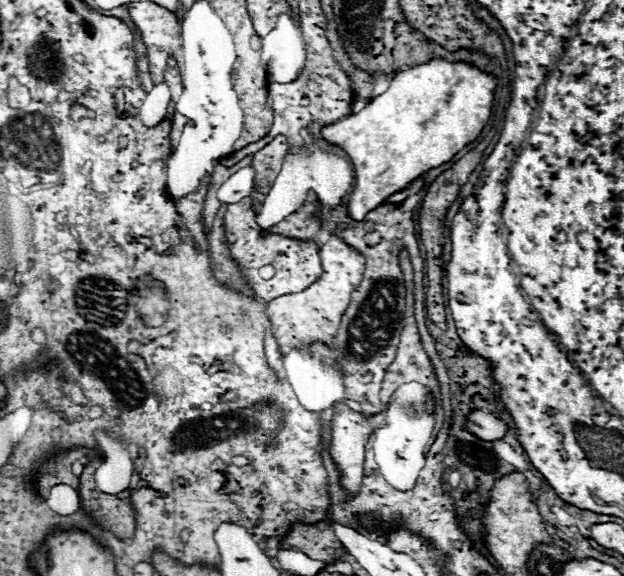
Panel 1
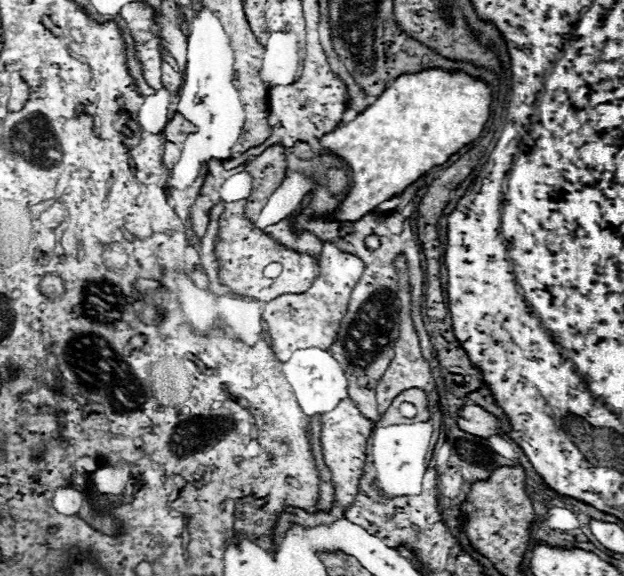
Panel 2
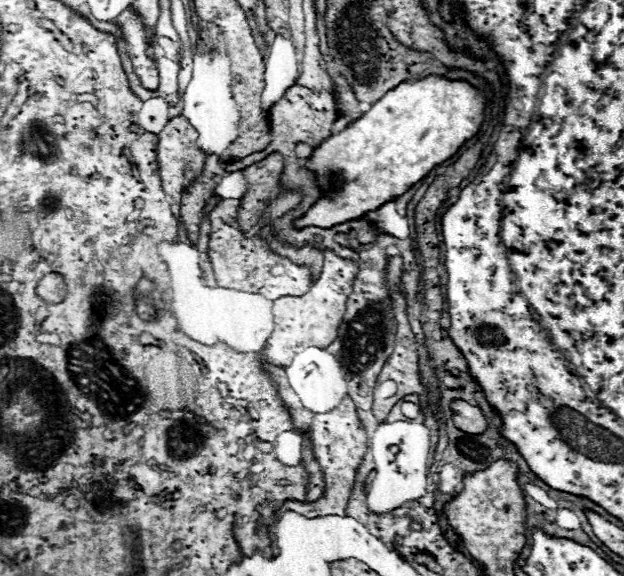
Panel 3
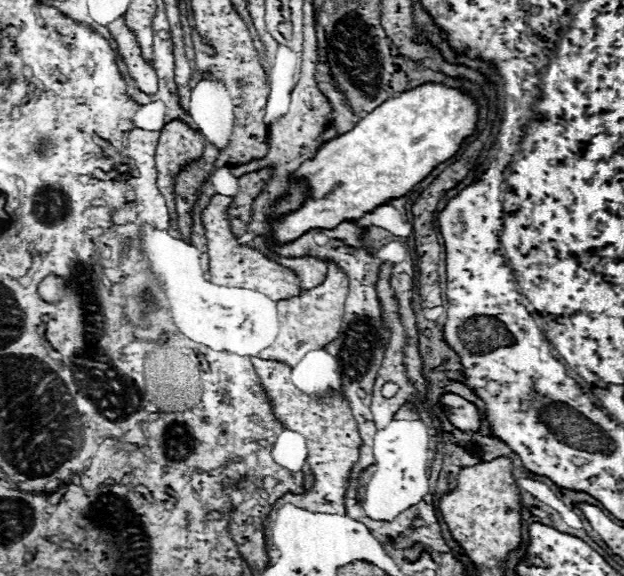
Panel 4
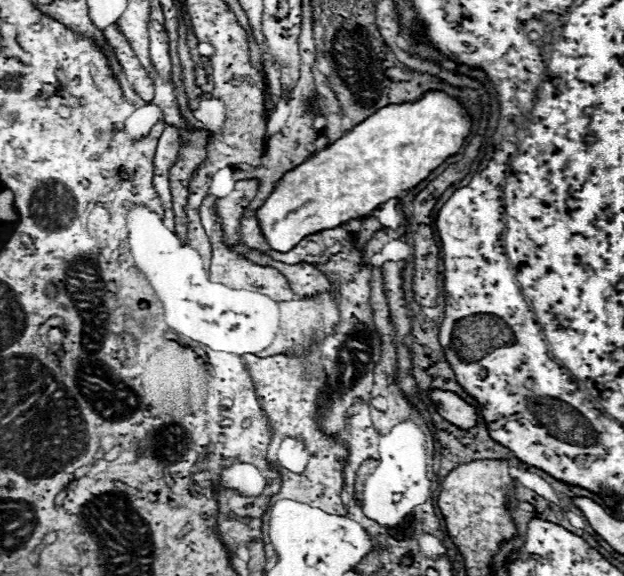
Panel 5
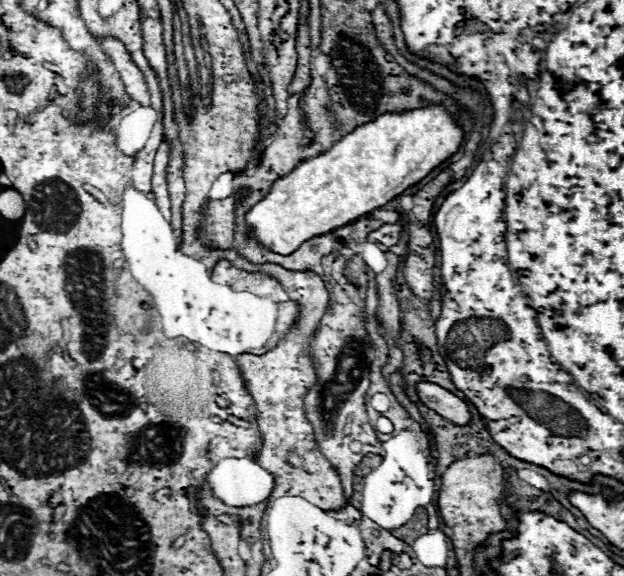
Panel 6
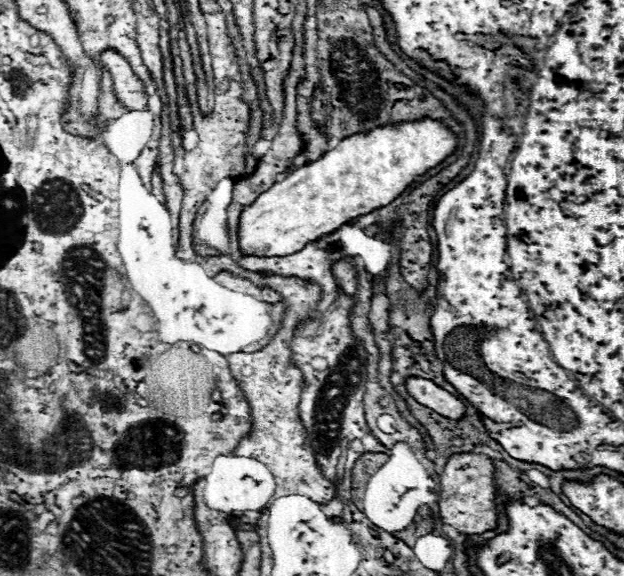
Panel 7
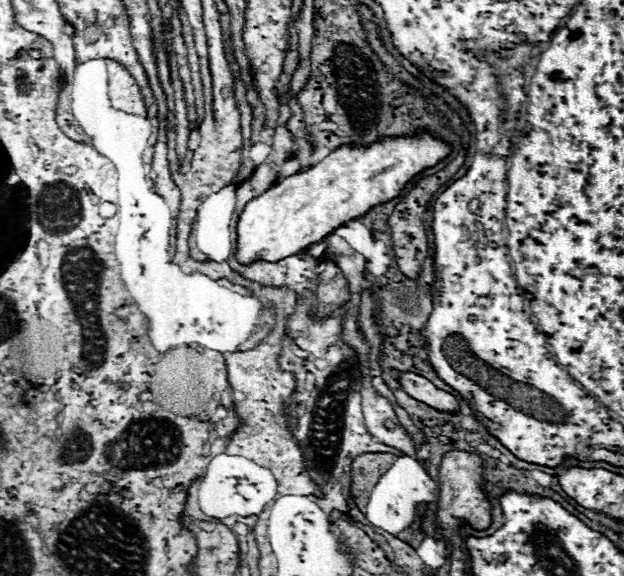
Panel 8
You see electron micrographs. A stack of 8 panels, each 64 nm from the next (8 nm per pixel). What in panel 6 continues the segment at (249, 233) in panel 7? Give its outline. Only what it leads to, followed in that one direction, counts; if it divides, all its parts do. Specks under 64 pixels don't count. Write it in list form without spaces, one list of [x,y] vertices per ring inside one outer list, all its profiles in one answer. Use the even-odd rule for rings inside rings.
[[[428,104],[424,108],[404,112],[384,112],[384,116],[362,124],[360,128],[340,138],[328,152],[302,162],[290,174],[276,180],[266,198],[250,208],[250,212],[246,214],[246,224],[256,230],[256,238],[268,250],[284,256],[292,254],[302,242],[370,214],[372,210],[400,196],[402,190],[418,184],[424,176],[428,176],[436,166],[440,166],[460,148],[462,136],[464,130],[456,124],[444,104]]]

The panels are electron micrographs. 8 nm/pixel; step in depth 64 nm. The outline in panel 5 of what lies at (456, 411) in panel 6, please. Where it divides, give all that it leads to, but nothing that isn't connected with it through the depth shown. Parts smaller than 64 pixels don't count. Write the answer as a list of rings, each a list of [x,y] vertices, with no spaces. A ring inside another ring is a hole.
[[[434,390],[430,398],[434,400],[440,416],[450,424],[458,428],[474,428],[478,424],[476,408],[466,400],[462,400],[458,394],[446,390]]]

